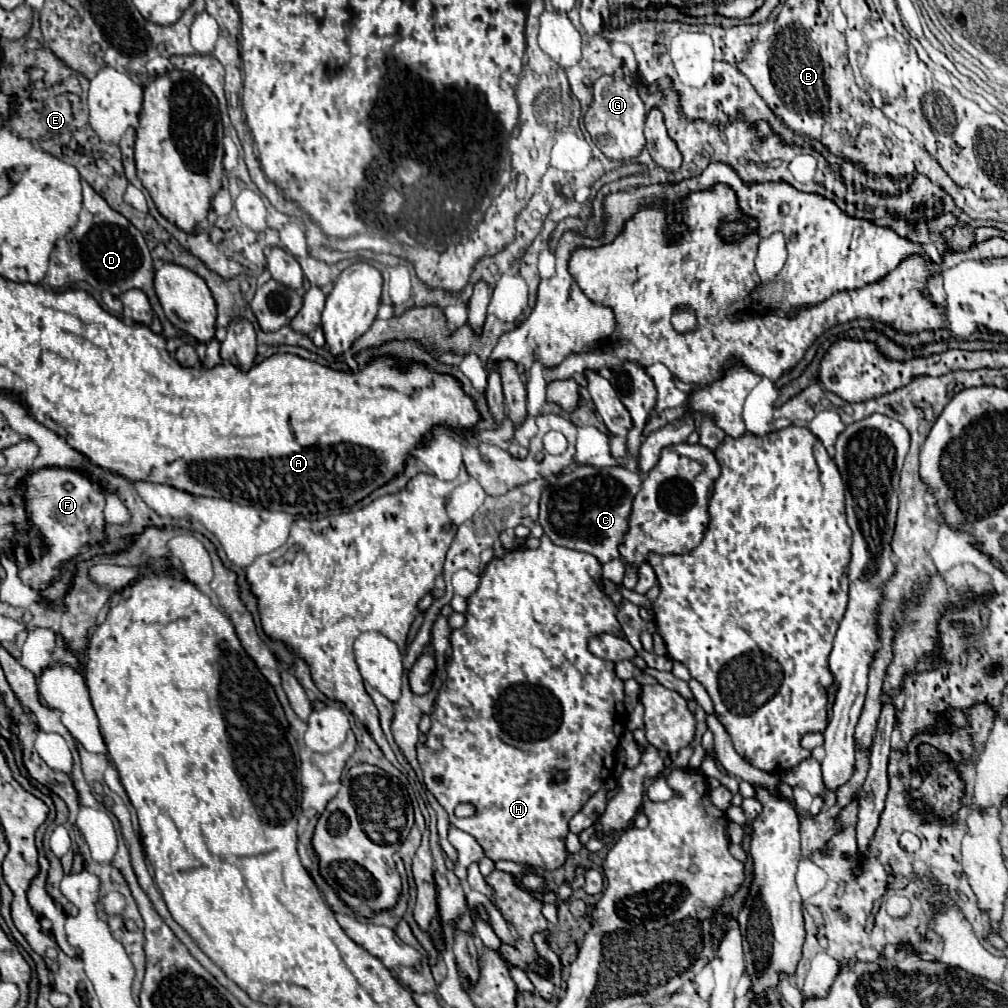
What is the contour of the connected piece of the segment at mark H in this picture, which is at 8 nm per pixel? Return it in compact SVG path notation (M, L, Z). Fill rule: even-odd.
M548 536L540 538L540 546L530 550L530 548L518 548L512 550L500 558L492 558L488 568L480 576L480 584L476 592L466 598L466 612L464 612L464 626L456 628L450 632L450 662L446 670L446 682L436 698L434 712L430 714L432 718L432 728L428 732L428 740L425 743L417 744L417 759L426 778L426 788L434 794L434 798L440 802L440 806L448 812L450 824L468 832L470 836L476 838L476 842L482 846L484 854L492 858L494 862L498 860L512 860L512 862L522 862L530 864L536 870L556 870L566 862L566 834L568 834L568 822L570 818L594 796L604 780L614 774L616 766L616 746L620 742L620 736L624 732L624 722L626 722L626 708L624 708L624 682L616 676L614 672L614 662L604 660L594 656L588 650L588 642L600 634L616 634L624 636L622 628L616 620L618 608L602 592L602 564L586 552L562 548L550 542ZM434 776L442 776L442 782L434 782ZM458 804L472 804L474 814L468 818L456 818L454 808Z

